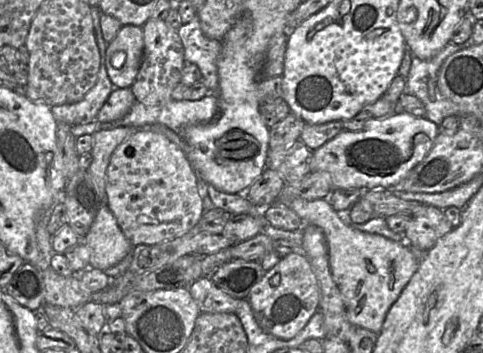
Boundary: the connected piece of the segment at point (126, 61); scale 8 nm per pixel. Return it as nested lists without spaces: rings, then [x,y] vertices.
[[[123,25],[107,45],[106,68],[115,87],[131,87],[138,74],[144,52],[141,26]]]

